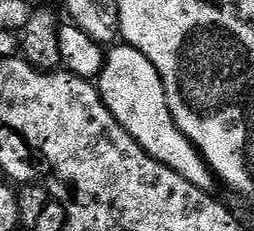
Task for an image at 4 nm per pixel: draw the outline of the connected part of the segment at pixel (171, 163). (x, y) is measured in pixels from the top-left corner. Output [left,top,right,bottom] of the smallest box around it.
[97,43,215,193]

